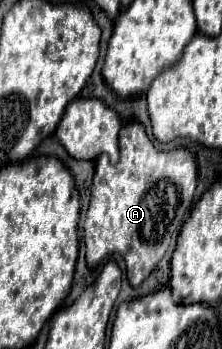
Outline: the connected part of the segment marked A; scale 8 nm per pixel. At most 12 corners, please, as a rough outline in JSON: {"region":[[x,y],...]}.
{"region":[[141,123],[95,161],[87,265],[121,253],[139,287],[193,205],[189,149]]}

